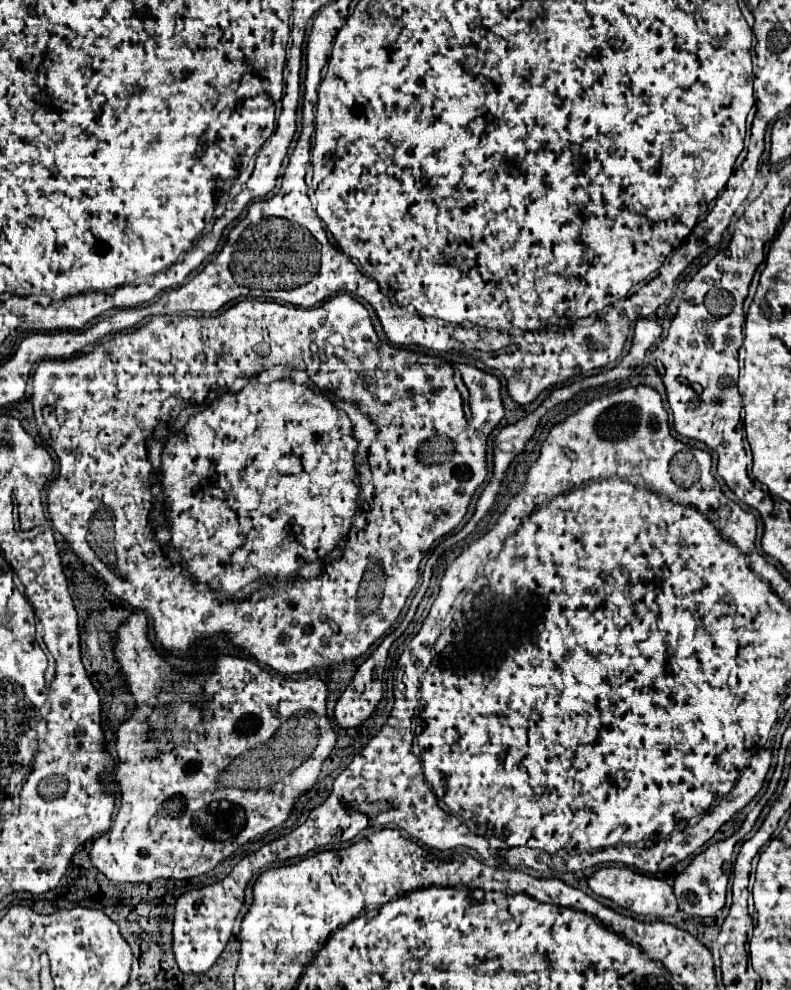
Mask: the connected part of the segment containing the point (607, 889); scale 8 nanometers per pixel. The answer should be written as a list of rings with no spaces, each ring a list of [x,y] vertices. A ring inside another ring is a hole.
[[[599,868],[591,878],[589,878],[589,888],[603,896],[613,900],[617,906],[631,910],[637,916],[655,916],[655,918],[665,918],[673,916],[679,908],[675,902],[675,894],[671,886],[665,880],[641,874],[631,868]]]

